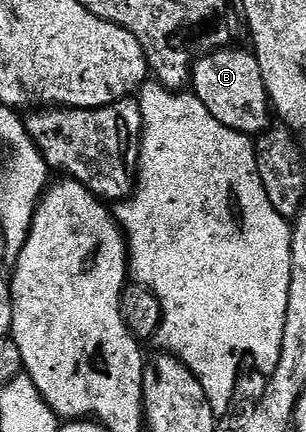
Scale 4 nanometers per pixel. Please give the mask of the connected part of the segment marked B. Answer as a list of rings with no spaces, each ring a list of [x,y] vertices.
[[[210,50],[202,54],[191,68],[191,91],[203,105],[207,105],[207,113],[219,121],[219,125],[227,125],[227,129],[238,131],[240,135],[260,136],[270,130],[271,104],[269,94],[263,85],[263,73],[259,69],[259,61],[252,50],[249,51],[216,51]]]

